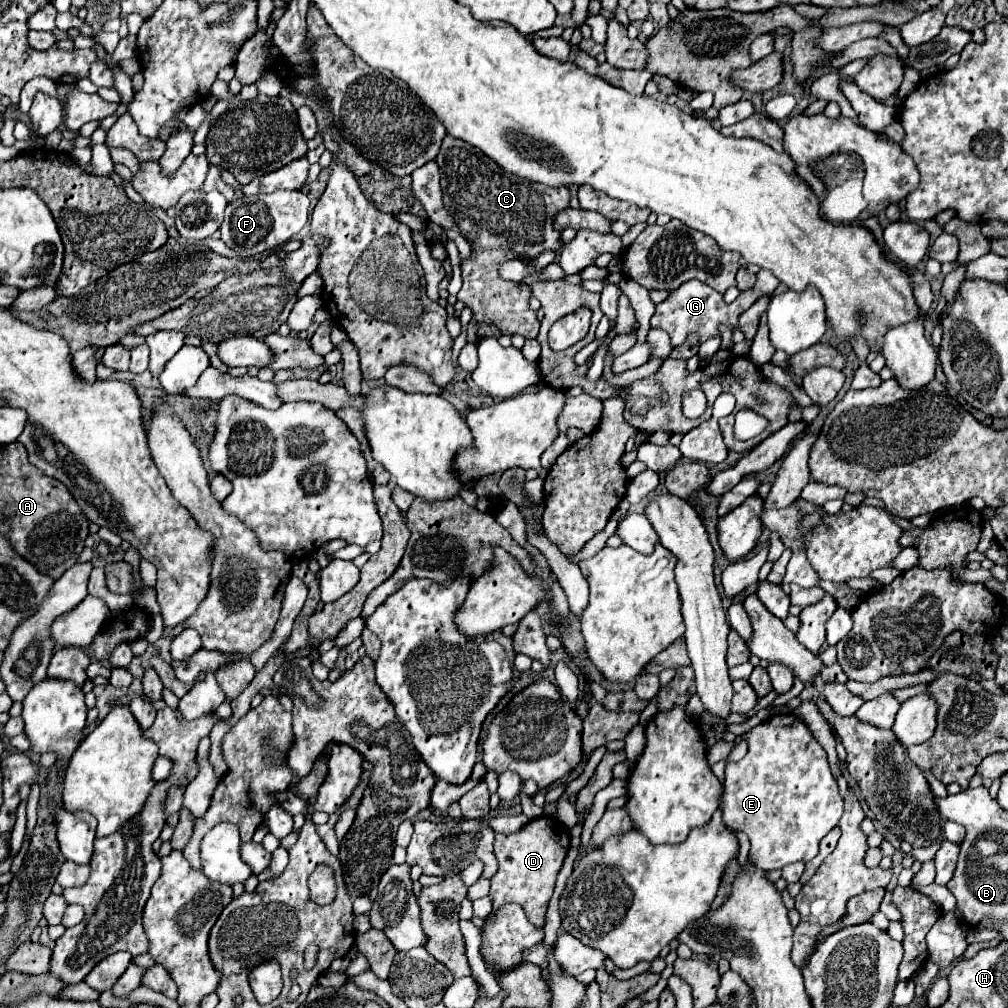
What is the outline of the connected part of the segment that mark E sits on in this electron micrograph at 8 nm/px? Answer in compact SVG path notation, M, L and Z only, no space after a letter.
M776 713L772 717L768 717L764 723L756 725L750 733L744 735L744 739L748 741L748 753L744 759L740 759L738 763L732 763L732 761L726 761L726 769L724 769L724 797L722 797L722 821L730 827L730 829L736 829L736 831L742 831L748 835L752 847L750 847L750 861L764 869L764 871L770 871L770 869L782 869L784 865L788 863L796 863L796 861L810 861L812 857L816 857L818 853L818 843L820 839L834 827L838 825L840 817L842 817L842 811L844 811L844 803L842 803L842 795L840 795L840 789L838 789L838 783L830 771L830 765L826 761L826 751L822 749L822 745L814 739L814 735L810 733L810 729L806 727L806 723L796 717L794 713Z

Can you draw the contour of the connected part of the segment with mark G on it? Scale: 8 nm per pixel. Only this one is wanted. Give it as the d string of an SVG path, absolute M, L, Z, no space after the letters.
M760 271L758 279L754 283L754 287L740 291L740 295L736 297L736 301L726 303L724 297L714 291L712 287L704 285L702 281L686 281L684 285L680 285L680 289L674 289L668 293L668 297L656 305L656 313L650 319L650 329L660 329L664 333L670 335L670 345L678 347L682 345L690 335L698 335L700 343L704 343L708 337L716 337L720 335L720 327L726 325L728 329L736 329L738 327L738 317L742 315L742 311L746 311L758 297L762 295L772 295L772 291L778 287L780 281L776 281L776 277L772 277L772 273L768 271Z

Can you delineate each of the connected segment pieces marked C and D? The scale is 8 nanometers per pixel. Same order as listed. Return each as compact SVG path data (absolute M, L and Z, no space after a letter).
M452 135L444 137L436 163L440 167L444 207L472 245L472 255L460 261L462 291L458 293L458 301L472 311L468 341L478 343L482 337L512 333L534 339L539 333L540 321L536 319L536 311L528 307L530 287L502 279L498 267L510 259L538 257L542 251L558 253L564 243L560 231L554 229L554 217L558 211L570 207L568 187L552 189L548 185L520 181L502 171L480 149Z
M538 817L530 819L518 833L514 835L496 835L494 855L498 859L498 871L492 877L490 899L492 911L500 909L506 903L518 903L528 921L542 929L546 925L546 909L550 897L554 893L556 875L562 867L562 861L570 849L570 833L564 823L554 817Z

